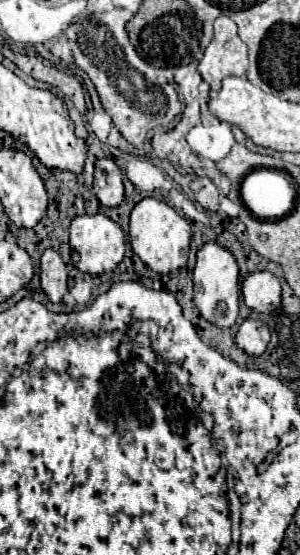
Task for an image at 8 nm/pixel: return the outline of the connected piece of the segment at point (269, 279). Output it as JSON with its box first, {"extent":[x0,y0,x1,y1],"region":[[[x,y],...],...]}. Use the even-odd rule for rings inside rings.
{"extent":[242,272,280,312],"region":[[[272,272],[248,274],[242,282],[242,298],[254,312],[274,312],[280,306],[280,282]]]}

